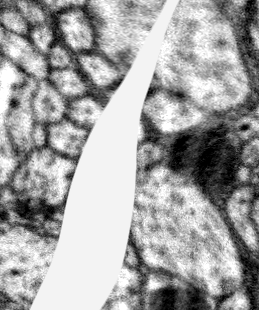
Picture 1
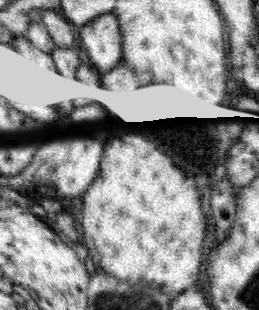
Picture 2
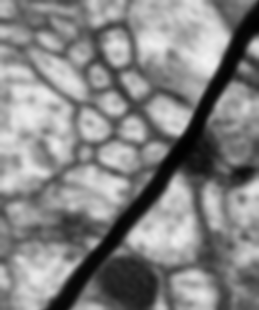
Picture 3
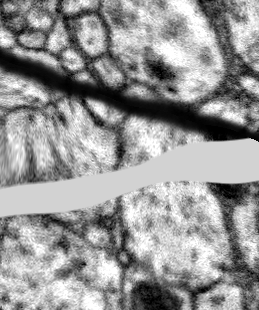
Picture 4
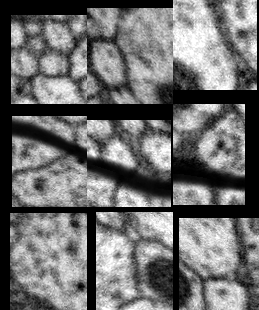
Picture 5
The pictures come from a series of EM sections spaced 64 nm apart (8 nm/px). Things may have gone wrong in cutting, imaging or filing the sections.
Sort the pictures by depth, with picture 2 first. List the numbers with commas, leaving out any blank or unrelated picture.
2, 1, 3, 4, 5

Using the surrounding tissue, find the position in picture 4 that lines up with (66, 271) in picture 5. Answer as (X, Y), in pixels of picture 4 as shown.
(60, 296)

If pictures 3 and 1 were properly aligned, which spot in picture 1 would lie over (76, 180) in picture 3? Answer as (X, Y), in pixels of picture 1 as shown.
(36, 168)

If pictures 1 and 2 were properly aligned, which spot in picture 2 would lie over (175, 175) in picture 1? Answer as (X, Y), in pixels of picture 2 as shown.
(159, 152)

